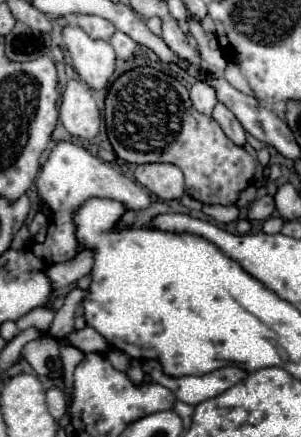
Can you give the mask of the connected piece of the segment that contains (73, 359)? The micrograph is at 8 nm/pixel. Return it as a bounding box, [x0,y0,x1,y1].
[57,338,85,398]

